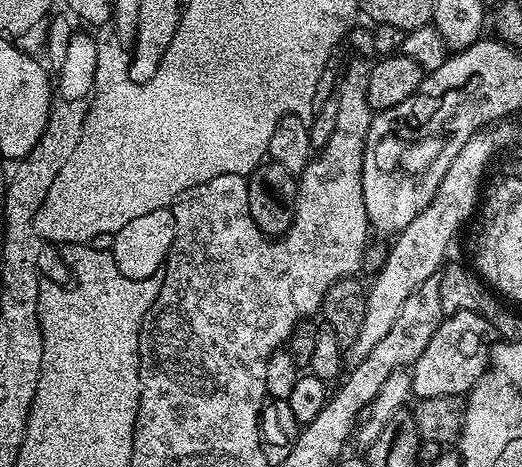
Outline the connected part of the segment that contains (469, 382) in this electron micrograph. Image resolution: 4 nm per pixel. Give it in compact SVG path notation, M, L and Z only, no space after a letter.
M456 311L454 315L445 315L439 327L435 329L435 335L431 337L431 341L427 341L427 349L423 349L423 353L419 353L419 357L411 364L413 395L420 399L448 395L468 396L489 369L491 343L485 340L485 330L488 332L490 327L488 320L474 311Z

